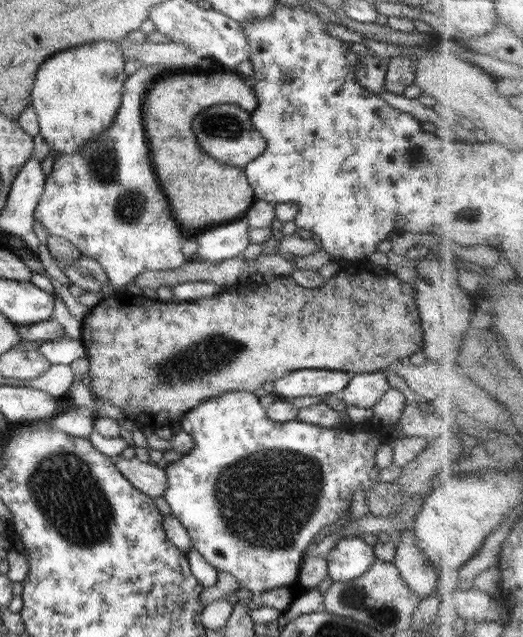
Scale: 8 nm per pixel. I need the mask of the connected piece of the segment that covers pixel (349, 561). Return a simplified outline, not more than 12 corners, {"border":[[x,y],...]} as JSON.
{"border":[[359,537],[339,540],[328,553],[334,582],[359,578],[377,560]]}

